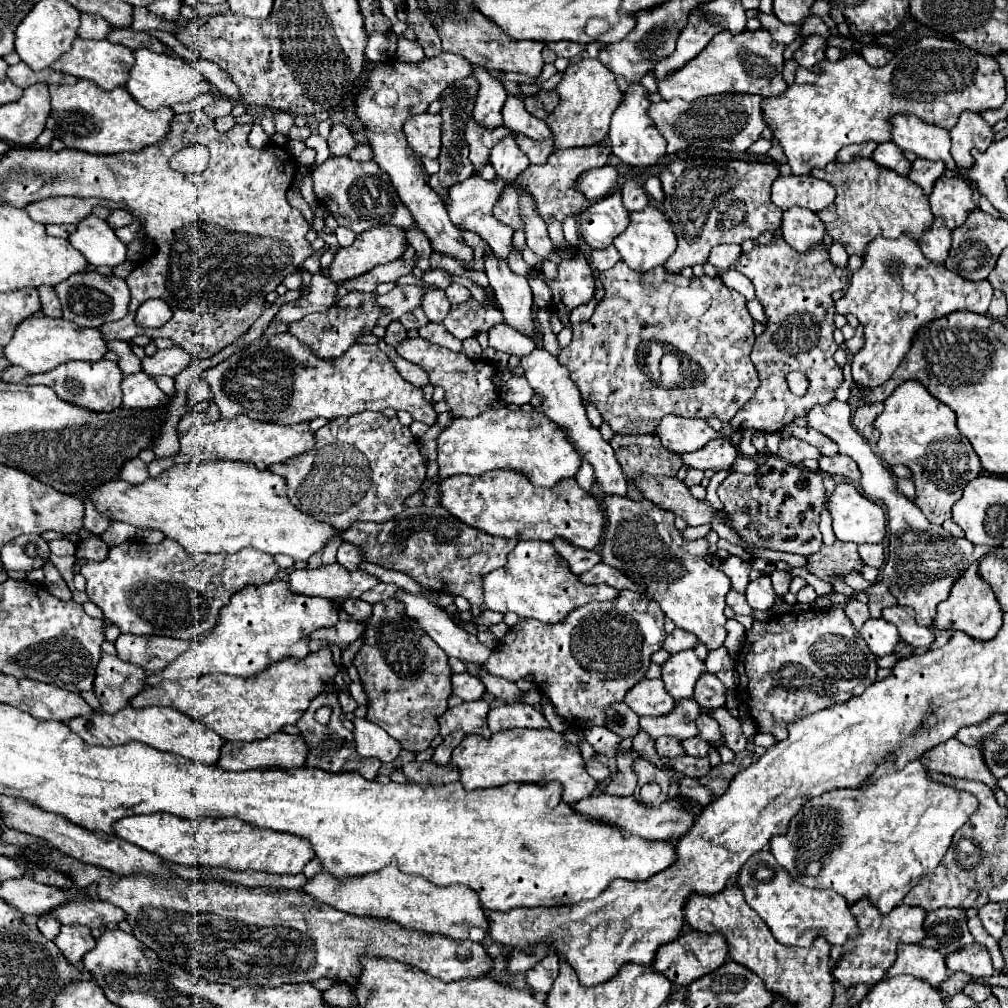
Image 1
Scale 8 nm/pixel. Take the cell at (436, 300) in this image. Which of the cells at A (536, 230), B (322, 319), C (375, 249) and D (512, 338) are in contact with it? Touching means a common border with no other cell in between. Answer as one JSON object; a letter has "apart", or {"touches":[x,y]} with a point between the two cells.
{"A":"apart","B":"apart","C":"apart","D":"apart"}

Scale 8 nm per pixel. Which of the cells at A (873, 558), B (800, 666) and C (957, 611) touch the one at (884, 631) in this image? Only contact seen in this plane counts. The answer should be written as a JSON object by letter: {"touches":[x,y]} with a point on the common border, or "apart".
{"A":"apart","B":{"touches":[867,645]},"C":"apart"}

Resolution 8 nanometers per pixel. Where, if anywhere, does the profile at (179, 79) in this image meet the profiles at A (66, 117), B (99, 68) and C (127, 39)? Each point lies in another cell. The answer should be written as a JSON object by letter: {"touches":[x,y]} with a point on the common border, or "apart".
{"A":{"touches":[142,105]},"B":{"touches":[130,68]},"C":{"touches":[151,50]}}

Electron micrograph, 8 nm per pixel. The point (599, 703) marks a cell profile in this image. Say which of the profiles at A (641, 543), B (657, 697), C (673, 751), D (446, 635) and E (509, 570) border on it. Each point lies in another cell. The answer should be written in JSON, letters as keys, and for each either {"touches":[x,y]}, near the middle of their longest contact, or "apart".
{"A":{"touches":[657,602]},"B":{"touches":[632,687]},"C":"apart","D":{"touches":[488,658]},"E":{"touches":[572,611]}}

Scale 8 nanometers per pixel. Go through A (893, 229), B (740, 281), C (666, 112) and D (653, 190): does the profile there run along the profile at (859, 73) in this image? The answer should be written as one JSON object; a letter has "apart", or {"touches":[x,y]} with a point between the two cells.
{"A":{"touches":[821,167]},"B":"apart","C":{"touches":[763,113]},"D":"apart"}

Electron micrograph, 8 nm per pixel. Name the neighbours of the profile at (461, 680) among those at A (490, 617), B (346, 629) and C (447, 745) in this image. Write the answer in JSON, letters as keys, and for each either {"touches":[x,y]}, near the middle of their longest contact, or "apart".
{"A":"apart","B":"apart","C":"apart"}

